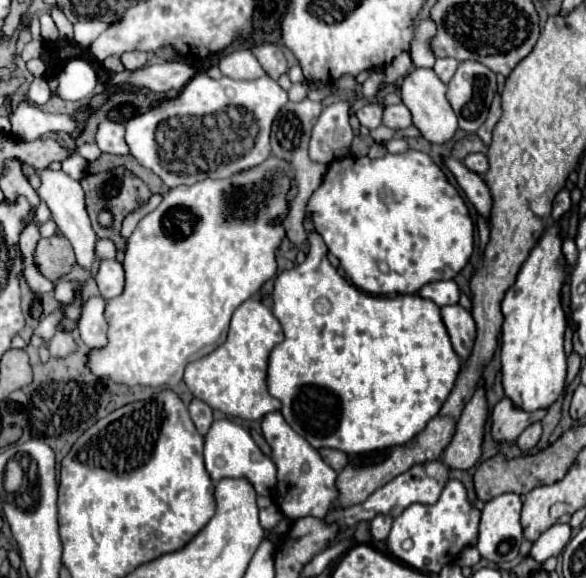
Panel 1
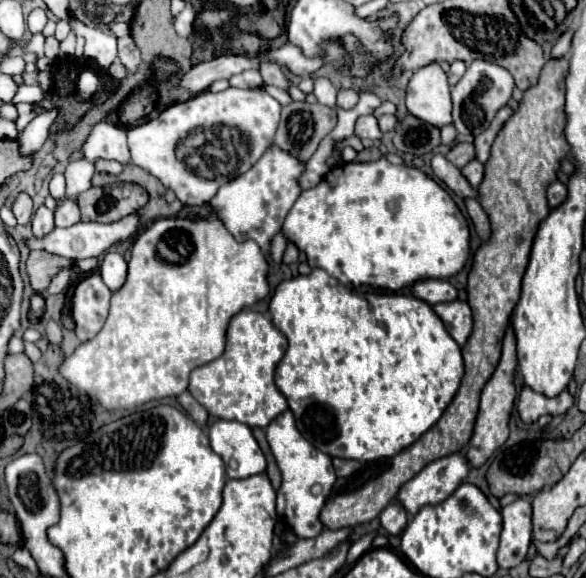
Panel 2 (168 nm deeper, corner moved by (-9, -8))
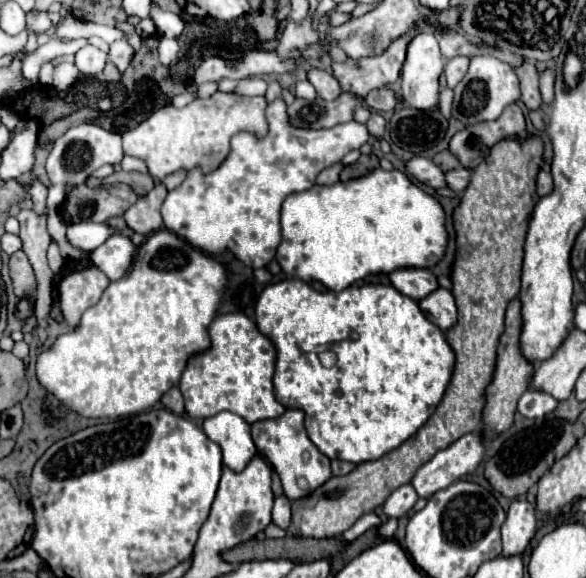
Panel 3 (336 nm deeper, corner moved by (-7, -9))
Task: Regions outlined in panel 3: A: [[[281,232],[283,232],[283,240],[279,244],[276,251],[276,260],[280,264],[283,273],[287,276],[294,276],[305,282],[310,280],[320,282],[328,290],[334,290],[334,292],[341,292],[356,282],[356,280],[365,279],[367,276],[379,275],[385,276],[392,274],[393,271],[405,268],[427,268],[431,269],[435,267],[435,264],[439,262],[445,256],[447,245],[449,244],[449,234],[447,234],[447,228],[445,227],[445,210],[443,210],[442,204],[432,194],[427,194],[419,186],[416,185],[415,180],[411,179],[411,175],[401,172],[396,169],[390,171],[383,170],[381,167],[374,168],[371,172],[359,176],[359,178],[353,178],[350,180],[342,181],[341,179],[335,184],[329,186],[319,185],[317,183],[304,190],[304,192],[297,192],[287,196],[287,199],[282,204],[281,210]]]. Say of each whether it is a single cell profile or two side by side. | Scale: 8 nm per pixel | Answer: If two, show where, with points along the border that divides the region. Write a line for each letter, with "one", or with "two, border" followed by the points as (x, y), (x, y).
A: one

